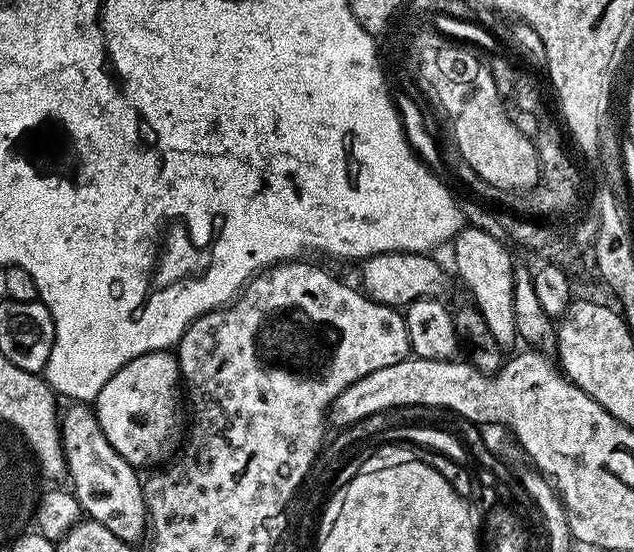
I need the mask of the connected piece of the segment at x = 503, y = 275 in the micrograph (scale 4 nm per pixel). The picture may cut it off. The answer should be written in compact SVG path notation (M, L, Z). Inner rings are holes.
M472 225L459 230L452 240L454 266L458 269L463 284L470 289L470 294L474 297L473 305L482 314L491 336L502 348L512 345L518 338L514 319L514 264L505 245L507 243L503 239L488 236L488 232L480 232Z

